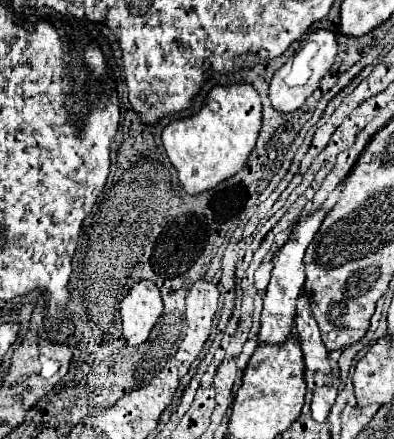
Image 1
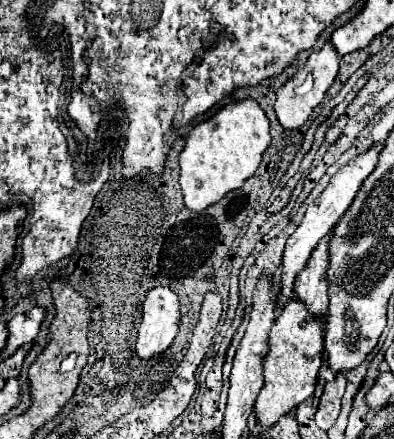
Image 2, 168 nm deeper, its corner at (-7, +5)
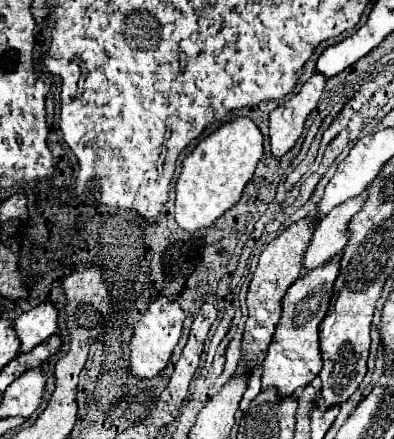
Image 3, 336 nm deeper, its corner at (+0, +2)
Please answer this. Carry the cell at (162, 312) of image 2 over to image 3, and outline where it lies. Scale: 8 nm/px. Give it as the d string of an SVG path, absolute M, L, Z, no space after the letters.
M159 296L153 304L149 304L147 312L141 316L141 320L135 326L135 334L131 340L131 374L139 380L143 378L155 378L165 366L169 364L169 358L173 354L173 348L177 346L181 338L181 328L185 322L185 312L181 306L165 296Z

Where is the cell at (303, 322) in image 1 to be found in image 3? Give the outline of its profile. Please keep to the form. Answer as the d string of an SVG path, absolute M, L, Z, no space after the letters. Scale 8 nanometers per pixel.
M365 192L353 200L345 200L345 204L339 204L333 212L329 212L329 216L325 216L325 220L317 224L303 260L305 270L321 266L345 248L349 240L349 218L361 210L361 202L365 202Z

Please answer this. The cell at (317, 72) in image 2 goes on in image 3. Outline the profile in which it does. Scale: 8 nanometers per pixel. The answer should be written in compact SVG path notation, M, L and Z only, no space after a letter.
M315 72L295 96L291 96L287 102L283 102L279 108L271 112L269 138L271 138L271 154L275 158L285 156L299 140L307 116L321 100L323 86L325 76Z

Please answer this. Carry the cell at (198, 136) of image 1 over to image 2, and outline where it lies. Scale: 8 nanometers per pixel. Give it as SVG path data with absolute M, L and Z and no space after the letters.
M242 99L228 103L222 109L218 109L216 115L212 115L208 121L194 125L188 131L184 149L180 153L180 187L186 207L192 211L202 211L208 205L220 201L228 191L242 187L242 183L258 169L262 153L266 151L268 145L270 145L270 121L256 99Z

